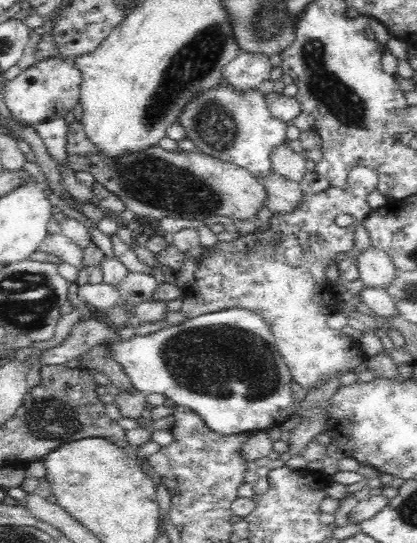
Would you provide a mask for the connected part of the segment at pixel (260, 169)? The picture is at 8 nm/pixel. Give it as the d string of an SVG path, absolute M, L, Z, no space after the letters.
M224 81L217 89L205 91L190 102L180 114L179 123L183 126L187 138L192 140L202 153L238 166L260 181L274 174L271 157L284 142L288 141L286 138L288 123L271 116L265 96L260 90L239 95L227 89Z

